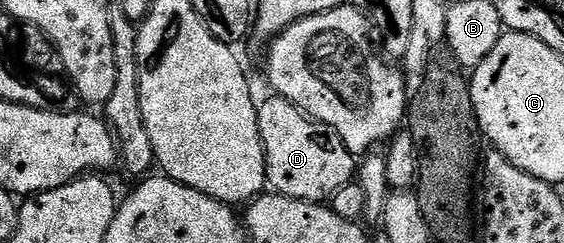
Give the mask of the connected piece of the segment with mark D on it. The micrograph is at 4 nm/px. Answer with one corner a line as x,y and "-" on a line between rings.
276,95
262,100
257,107
257,126
265,152
265,180
272,192
296,201
321,203
354,180
355,157
343,139
290,101

